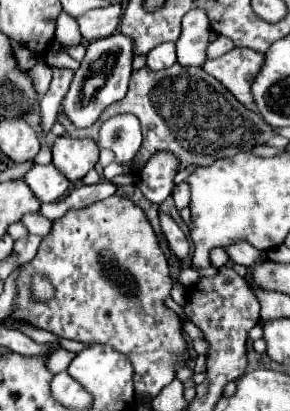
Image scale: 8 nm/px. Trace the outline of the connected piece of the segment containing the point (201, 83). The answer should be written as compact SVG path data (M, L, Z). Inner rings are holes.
M179 64L167 70L139 68L131 76L129 92L121 102L105 108L105 111L89 128L75 128L69 118L59 112L59 122L65 126L67 134L73 138L93 138L102 122L119 112L131 112L141 120L143 126L143 146L137 154L139 166L143 166L155 150L171 150L181 158L181 168L187 164L207 166L217 158L235 156L237 152L251 150L257 144L265 144L273 134L271 126L253 110L247 110L223 84L213 80L203 68L183 68Z

